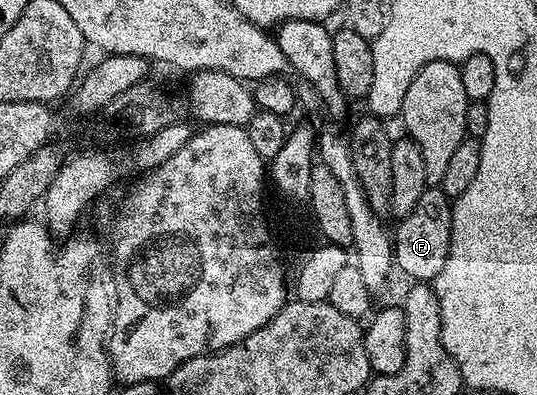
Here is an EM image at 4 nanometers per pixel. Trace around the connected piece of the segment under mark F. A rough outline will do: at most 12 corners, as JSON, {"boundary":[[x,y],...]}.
{"boundary":[[439,186],[394,227],[394,263],[435,281],[450,253],[452,205]]}

